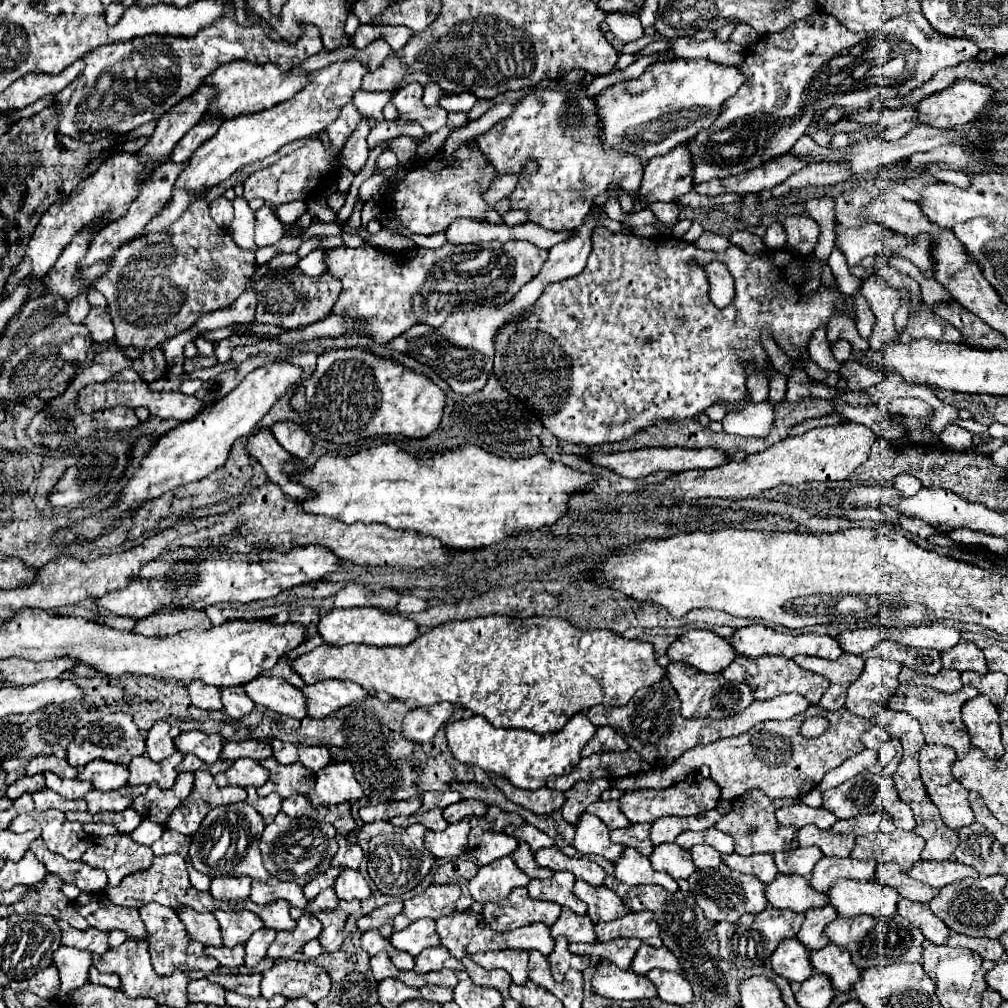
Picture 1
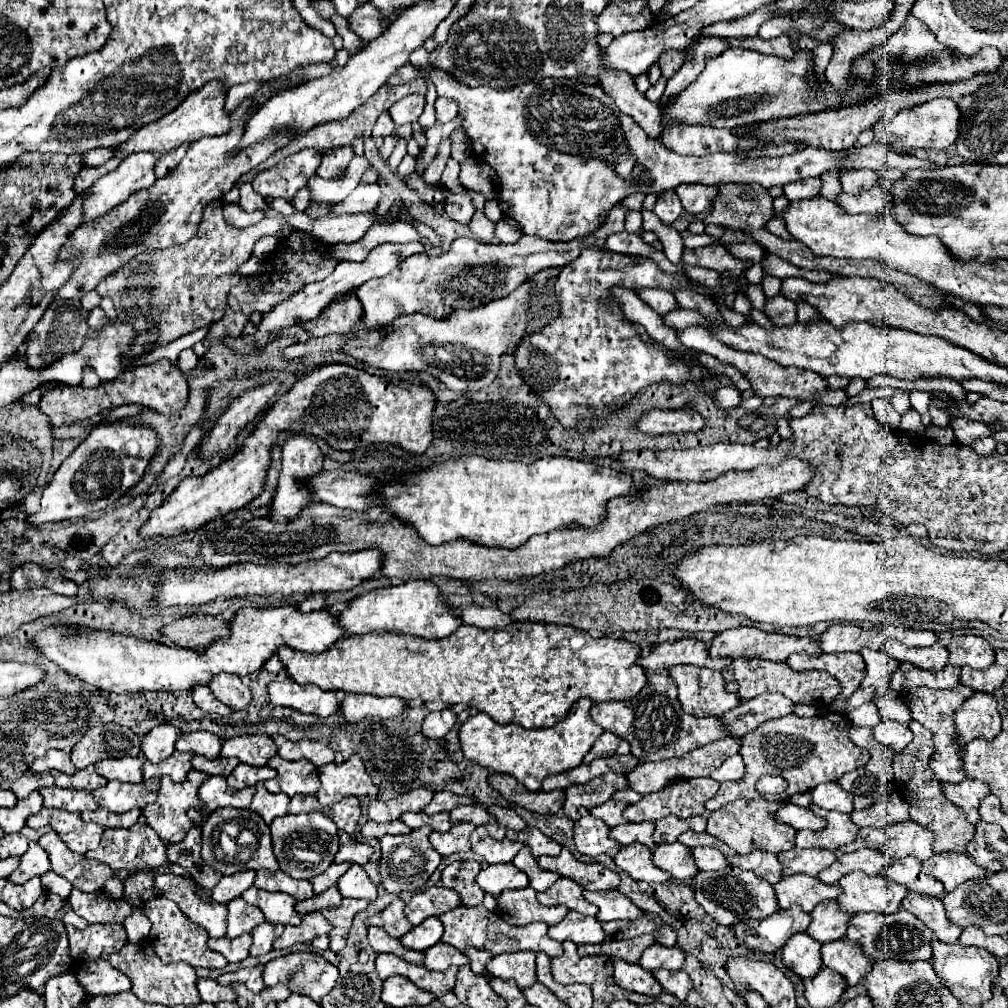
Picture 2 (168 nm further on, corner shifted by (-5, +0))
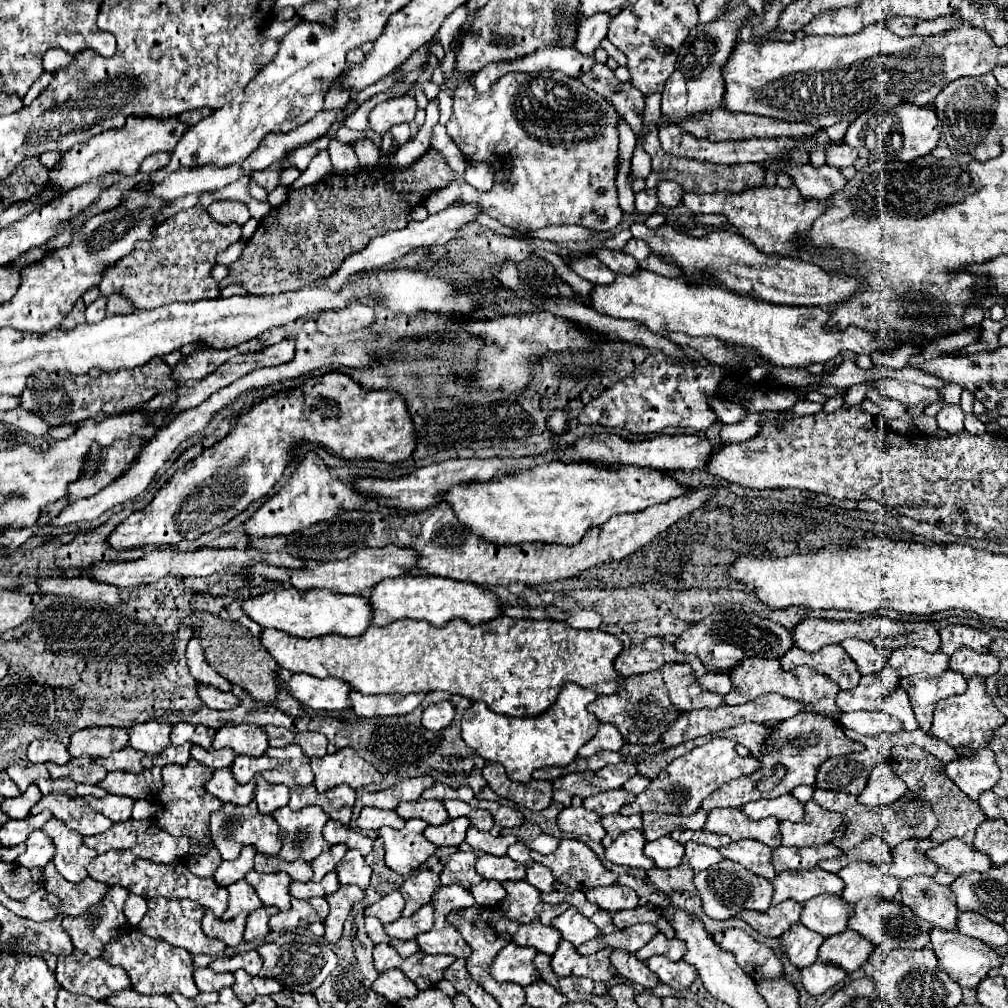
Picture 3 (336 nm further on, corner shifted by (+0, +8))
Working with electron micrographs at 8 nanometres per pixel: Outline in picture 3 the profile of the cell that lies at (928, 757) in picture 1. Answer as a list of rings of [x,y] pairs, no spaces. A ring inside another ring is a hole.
[[[980,749],[972,757],[954,759],[946,765],[946,773],[970,799],[978,799],[980,793],[992,789],[1000,779],[992,749]]]

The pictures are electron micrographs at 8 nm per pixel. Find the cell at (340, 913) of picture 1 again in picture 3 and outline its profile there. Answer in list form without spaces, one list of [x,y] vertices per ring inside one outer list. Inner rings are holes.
[[[340,885],[340,889],[332,895],[326,895],[326,901],[330,905],[330,913],[324,921],[324,927],[326,927],[326,941],[328,943],[336,943],[340,937],[342,937],[342,927],[344,927],[344,921],[352,909],[352,905],[356,901],[360,901],[364,897],[364,891],[356,885]]]

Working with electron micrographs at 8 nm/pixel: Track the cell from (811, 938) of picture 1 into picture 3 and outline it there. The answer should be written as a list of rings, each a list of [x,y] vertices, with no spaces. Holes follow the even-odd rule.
[[[818,895],[804,903],[800,921],[812,931],[832,937],[848,929],[848,919],[852,913],[852,905],[840,895]]]

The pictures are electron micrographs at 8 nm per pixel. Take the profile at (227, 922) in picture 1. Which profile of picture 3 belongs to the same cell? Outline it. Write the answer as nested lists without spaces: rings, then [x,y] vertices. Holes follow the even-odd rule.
[[[240,879],[234,885],[228,885],[228,893],[230,893],[228,909],[224,911],[222,919],[232,919],[232,917],[236,917],[242,911],[252,913],[252,909],[262,905],[262,901],[258,899],[256,891],[246,883],[246,879]]]

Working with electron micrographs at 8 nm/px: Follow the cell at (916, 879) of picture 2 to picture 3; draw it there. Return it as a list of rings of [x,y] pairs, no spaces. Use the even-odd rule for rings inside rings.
[[[930,837],[906,839],[892,851],[894,859],[890,865],[882,865],[882,871],[900,881],[914,875],[934,875],[936,865],[926,857],[926,851],[930,847],[934,847],[934,841]]]

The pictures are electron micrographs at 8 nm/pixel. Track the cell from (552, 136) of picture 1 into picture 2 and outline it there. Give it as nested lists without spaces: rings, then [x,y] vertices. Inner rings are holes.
[[[407,61],[403,67],[397,69],[397,73],[393,77],[387,79],[387,85],[389,87],[395,87],[395,85],[405,85],[409,83],[411,79],[417,79],[417,77],[429,77],[435,87],[437,87],[437,93],[443,95],[443,97],[451,97],[459,103],[459,115],[465,119],[463,123],[463,129],[465,133],[469,135],[469,141],[471,141],[471,149],[473,153],[489,163],[497,175],[499,175],[499,185],[501,185],[501,193],[499,193],[499,207],[503,211],[505,217],[511,217],[515,219],[519,225],[521,225],[521,231],[525,235],[537,235],[537,237],[543,237],[543,239],[549,239],[549,241],[571,241],[575,237],[585,237],[589,233],[593,233],[603,221],[605,221],[605,215],[611,211],[611,207],[621,201],[623,197],[631,195],[631,193],[661,193],[661,191],[667,191],[667,189],[675,189],[677,185],[683,185],[683,183],[703,183],[703,185],[719,185],[719,183],[759,183],[763,185],[765,189],[773,187],[773,185],[785,185],[789,181],[799,181],[799,179],[807,179],[807,177],[821,177],[823,173],[827,171],[847,171],[843,167],[843,161],[849,157],[847,151],[829,151],[829,149],[823,149],[823,147],[805,147],[793,155],[783,155],[783,157],[741,157],[737,153],[713,153],[713,155],[705,155],[705,157],[683,157],[683,155],[677,155],[669,149],[665,149],[665,145],[661,145],[661,139],[651,139],[629,115],[623,115],[615,105],[613,105],[613,99],[609,95],[603,93],[601,87],[597,85],[585,85],[585,83],[579,83],[575,79],[545,79],[541,81],[541,85],[519,85],[519,87],[513,87],[513,89],[491,89],[491,87],[465,87],[461,85],[459,81],[453,81],[453,77],[449,77],[445,71],[441,69],[433,69],[433,67],[417,67],[413,65],[411,61]]]

